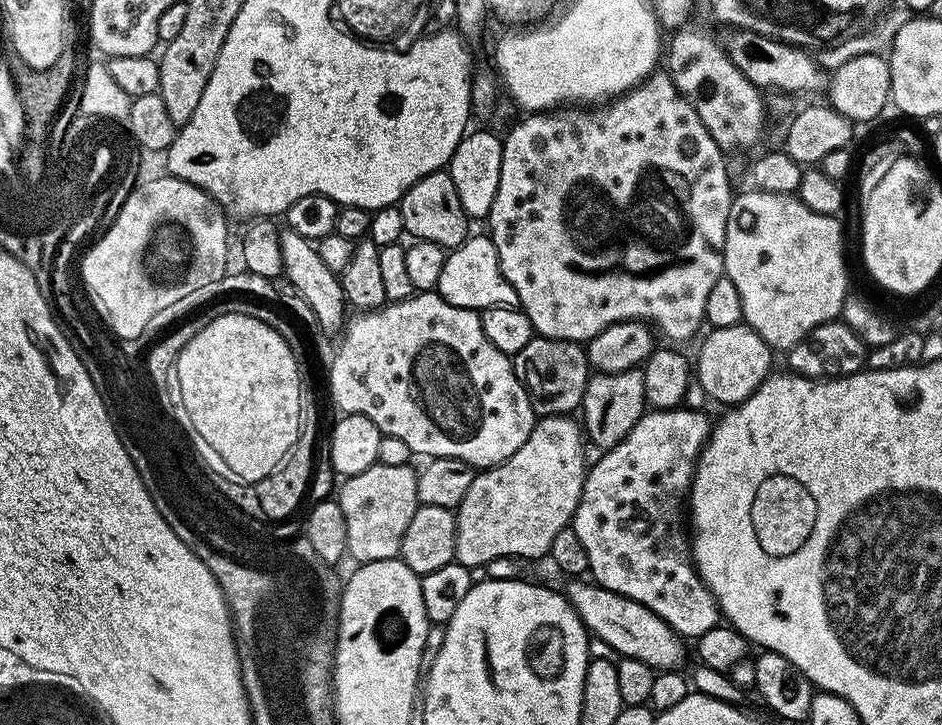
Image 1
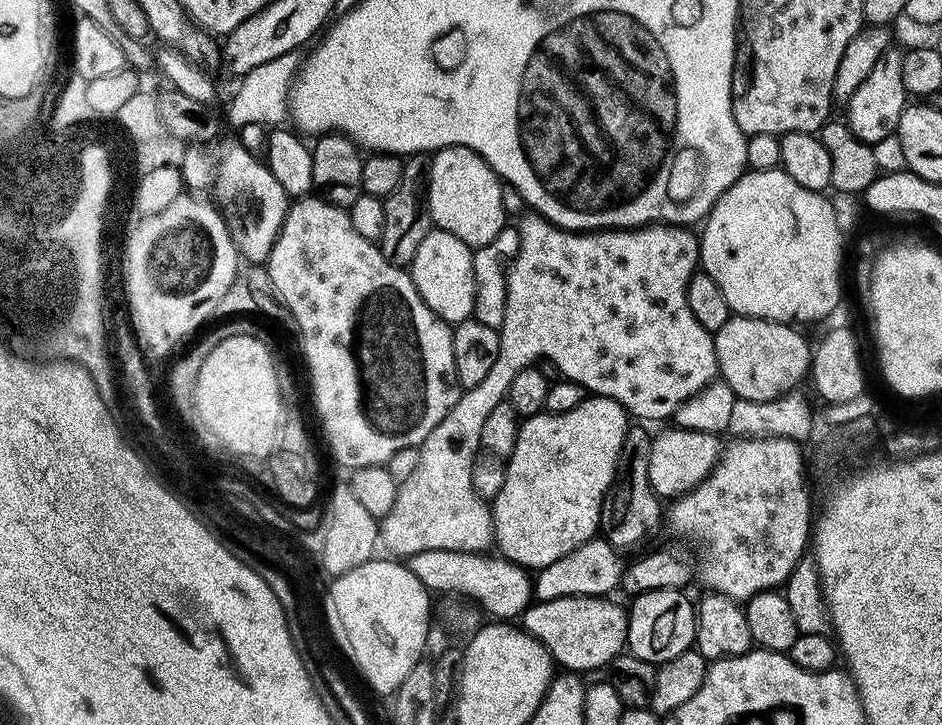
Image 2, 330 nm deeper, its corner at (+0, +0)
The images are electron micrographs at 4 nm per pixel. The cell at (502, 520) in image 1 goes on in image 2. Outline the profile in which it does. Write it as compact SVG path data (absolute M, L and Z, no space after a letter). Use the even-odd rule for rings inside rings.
M595 394L569 412L527 417L519 425L516 445L506 460L504 488L498 490L490 504L494 544L499 555L525 570L539 570L593 539L602 524L606 497L616 479L616 463L629 427L630 414L617 400Z

